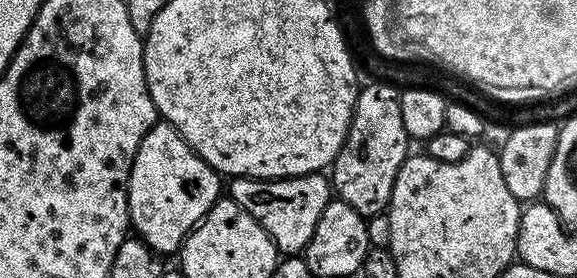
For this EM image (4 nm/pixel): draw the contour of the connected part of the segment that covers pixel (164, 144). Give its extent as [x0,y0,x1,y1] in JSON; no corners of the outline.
[129,120,223,256]

